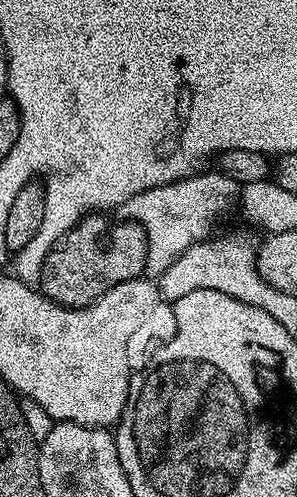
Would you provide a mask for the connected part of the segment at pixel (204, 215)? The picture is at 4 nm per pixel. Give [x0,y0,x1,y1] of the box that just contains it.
[118,171,242,274]

